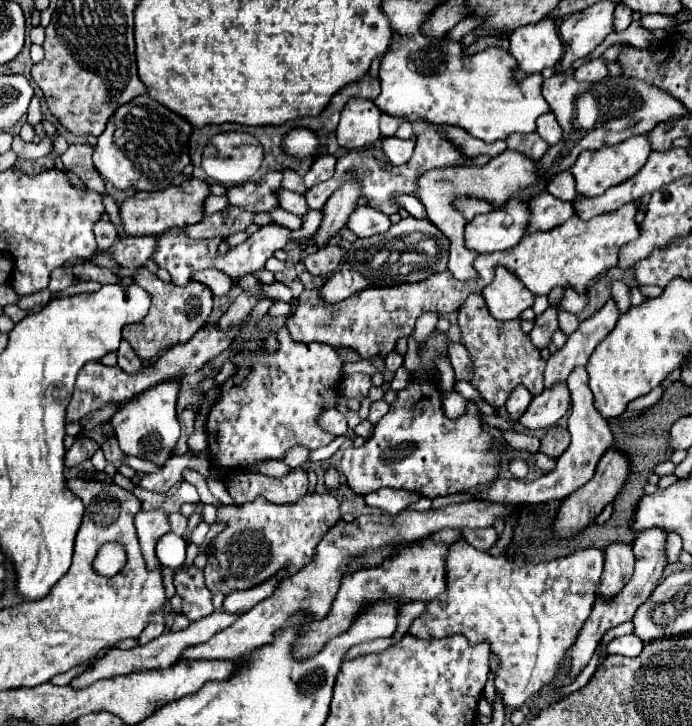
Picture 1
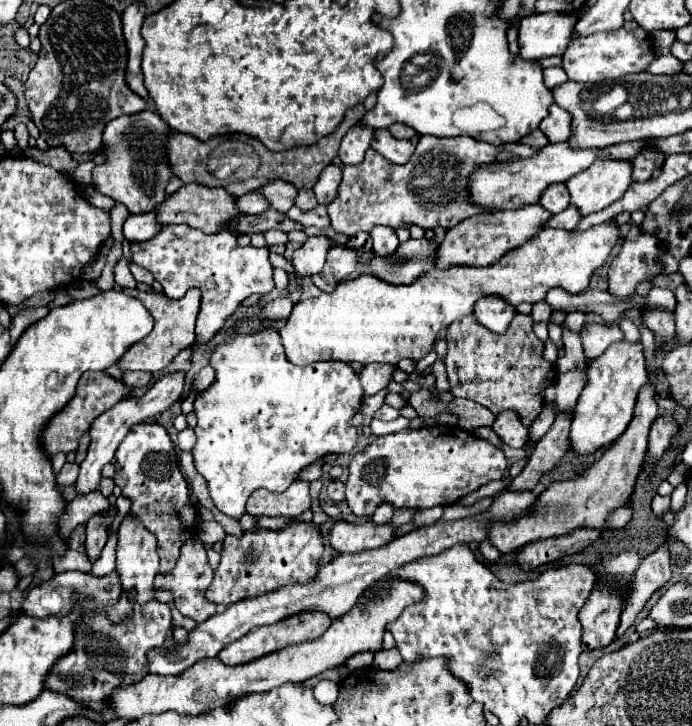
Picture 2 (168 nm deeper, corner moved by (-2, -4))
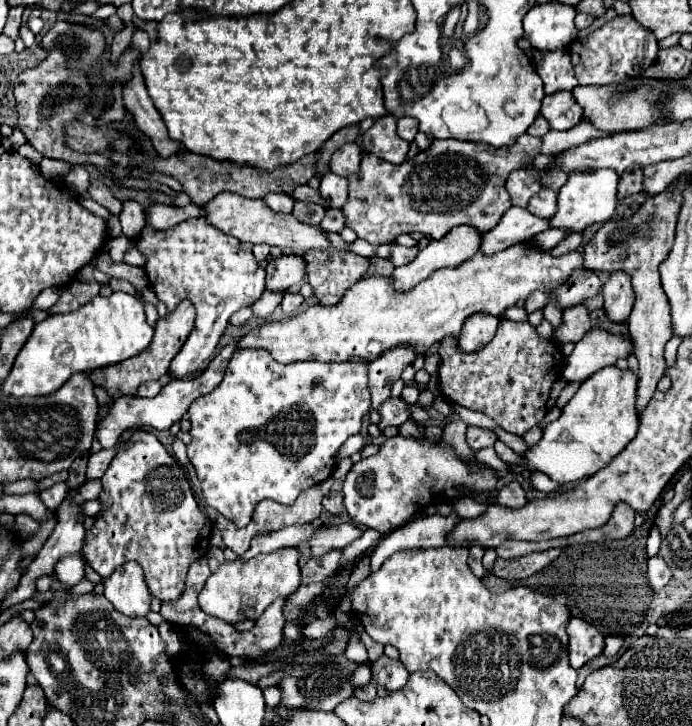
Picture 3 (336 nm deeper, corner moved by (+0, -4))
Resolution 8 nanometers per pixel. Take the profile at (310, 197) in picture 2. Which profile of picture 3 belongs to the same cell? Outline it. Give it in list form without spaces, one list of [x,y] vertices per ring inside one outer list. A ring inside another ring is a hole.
[[[295,202],[295,208],[293,208],[293,216],[299,220],[299,222],[305,222],[305,224],[319,224],[321,218],[325,216],[325,208],[323,206],[317,206],[313,202]]]

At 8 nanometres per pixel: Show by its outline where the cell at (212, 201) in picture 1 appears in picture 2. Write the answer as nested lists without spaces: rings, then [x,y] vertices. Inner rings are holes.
[[[249,192],[241,198],[235,198],[235,206],[239,206],[239,210],[243,214],[261,214],[267,210],[267,202],[259,192]]]

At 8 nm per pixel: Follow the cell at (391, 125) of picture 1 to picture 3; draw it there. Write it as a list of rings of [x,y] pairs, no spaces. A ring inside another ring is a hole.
[[[403,116],[403,118],[397,120],[397,134],[399,134],[401,138],[405,138],[405,140],[411,142],[417,132],[419,132],[419,126],[417,126],[417,120],[415,120],[415,118]]]

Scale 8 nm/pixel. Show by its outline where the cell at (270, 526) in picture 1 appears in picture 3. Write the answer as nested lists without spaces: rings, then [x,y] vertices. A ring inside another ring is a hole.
[[[281,548],[271,554],[259,554],[253,560],[233,560],[223,562],[215,574],[209,576],[205,588],[199,594],[199,606],[205,614],[215,616],[223,622],[237,624],[243,620],[257,620],[263,610],[275,602],[277,598],[291,596],[301,584],[299,570],[299,550],[297,548]]]

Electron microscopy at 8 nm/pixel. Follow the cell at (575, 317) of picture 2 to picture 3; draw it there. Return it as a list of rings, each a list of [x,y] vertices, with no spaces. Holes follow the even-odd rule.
[[[577,304],[563,310],[563,322],[561,326],[555,328],[553,336],[559,344],[579,342],[581,336],[585,336],[589,328],[591,328],[591,320],[589,320],[587,308],[583,304]]]

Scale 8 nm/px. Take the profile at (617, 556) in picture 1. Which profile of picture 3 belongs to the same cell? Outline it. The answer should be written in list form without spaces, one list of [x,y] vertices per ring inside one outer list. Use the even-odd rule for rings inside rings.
[[[571,618],[567,624],[569,634],[569,666],[579,670],[589,660],[603,652],[603,634],[581,618]]]

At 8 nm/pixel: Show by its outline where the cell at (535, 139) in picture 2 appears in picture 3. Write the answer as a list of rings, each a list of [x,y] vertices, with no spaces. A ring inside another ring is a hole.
[[[539,114],[537,116],[537,120],[533,122],[533,126],[529,126],[529,130],[527,130],[527,134],[531,134],[531,136],[545,136],[549,132],[549,124],[545,122],[545,118]]]

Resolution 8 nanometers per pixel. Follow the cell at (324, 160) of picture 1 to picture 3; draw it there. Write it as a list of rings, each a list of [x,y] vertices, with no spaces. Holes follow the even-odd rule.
[[[327,172],[319,184],[323,198],[329,202],[331,208],[341,208],[347,202],[347,178]]]

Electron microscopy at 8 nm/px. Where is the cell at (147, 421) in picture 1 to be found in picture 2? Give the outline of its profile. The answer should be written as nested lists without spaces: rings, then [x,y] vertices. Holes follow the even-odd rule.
[[[157,422],[135,424],[127,438],[119,444],[115,462],[121,466],[115,484],[121,488],[123,496],[131,498],[131,514],[137,516],[149,532],[157,536],[157,552],[161,558],[161,574],[169,572],[177,558],[179,548],[195,536],[195,510],[189,502],[187,482],[177,468],[177,456],[169,432]]]

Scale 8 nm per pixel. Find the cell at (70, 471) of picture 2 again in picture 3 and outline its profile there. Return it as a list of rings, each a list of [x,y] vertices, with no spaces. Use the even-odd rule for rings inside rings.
[[[59,482],[55,486],[51,486],[49,490],[43,490],[39,494],[39,498],[43,500],[43,504],[49,508],[49,510],[57,510],[57,506],[65,500],[65,494],[67,494],[67,484],[65,482]]]

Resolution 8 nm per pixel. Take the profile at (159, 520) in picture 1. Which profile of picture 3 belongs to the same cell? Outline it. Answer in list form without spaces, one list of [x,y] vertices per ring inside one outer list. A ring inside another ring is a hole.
[[[137,562],[119,566],[109,578],[103,580],[105,598],[125,616],[145,616],[149,612],[149,600],[153,598],[145,588],[143,570]]]

